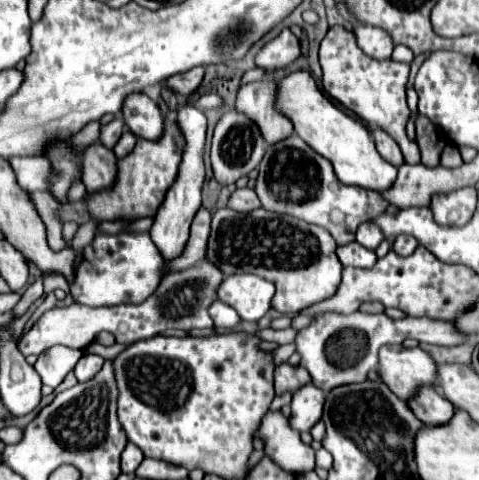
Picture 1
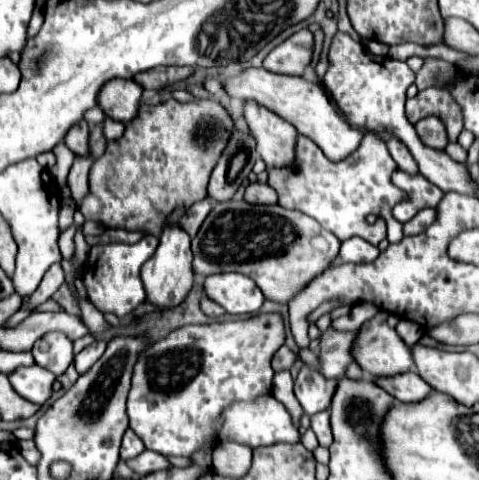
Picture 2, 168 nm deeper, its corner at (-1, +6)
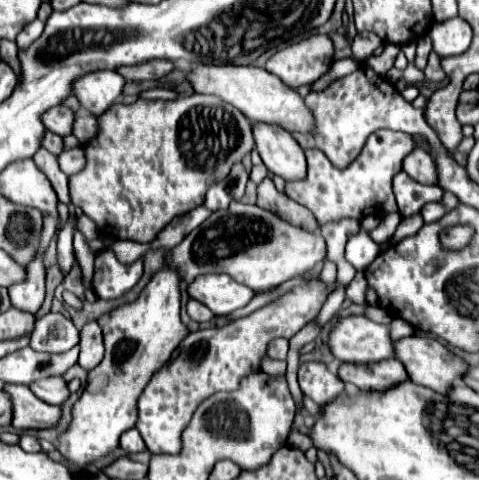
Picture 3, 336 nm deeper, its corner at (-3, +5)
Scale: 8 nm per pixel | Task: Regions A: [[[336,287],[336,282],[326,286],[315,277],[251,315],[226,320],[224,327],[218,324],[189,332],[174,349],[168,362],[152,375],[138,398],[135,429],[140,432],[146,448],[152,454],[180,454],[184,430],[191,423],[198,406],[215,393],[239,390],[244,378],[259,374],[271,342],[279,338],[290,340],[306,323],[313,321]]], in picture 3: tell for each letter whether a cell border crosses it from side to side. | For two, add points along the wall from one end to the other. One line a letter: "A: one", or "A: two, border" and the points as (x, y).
A: one

